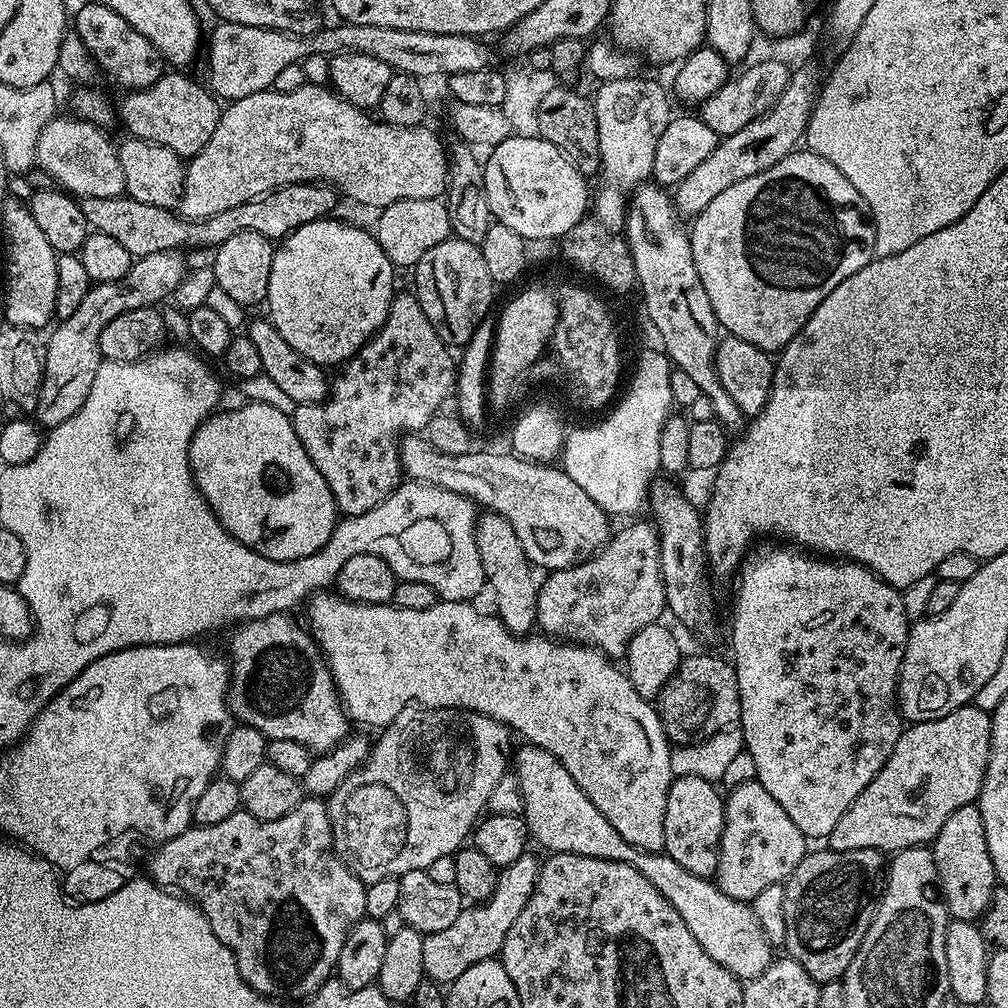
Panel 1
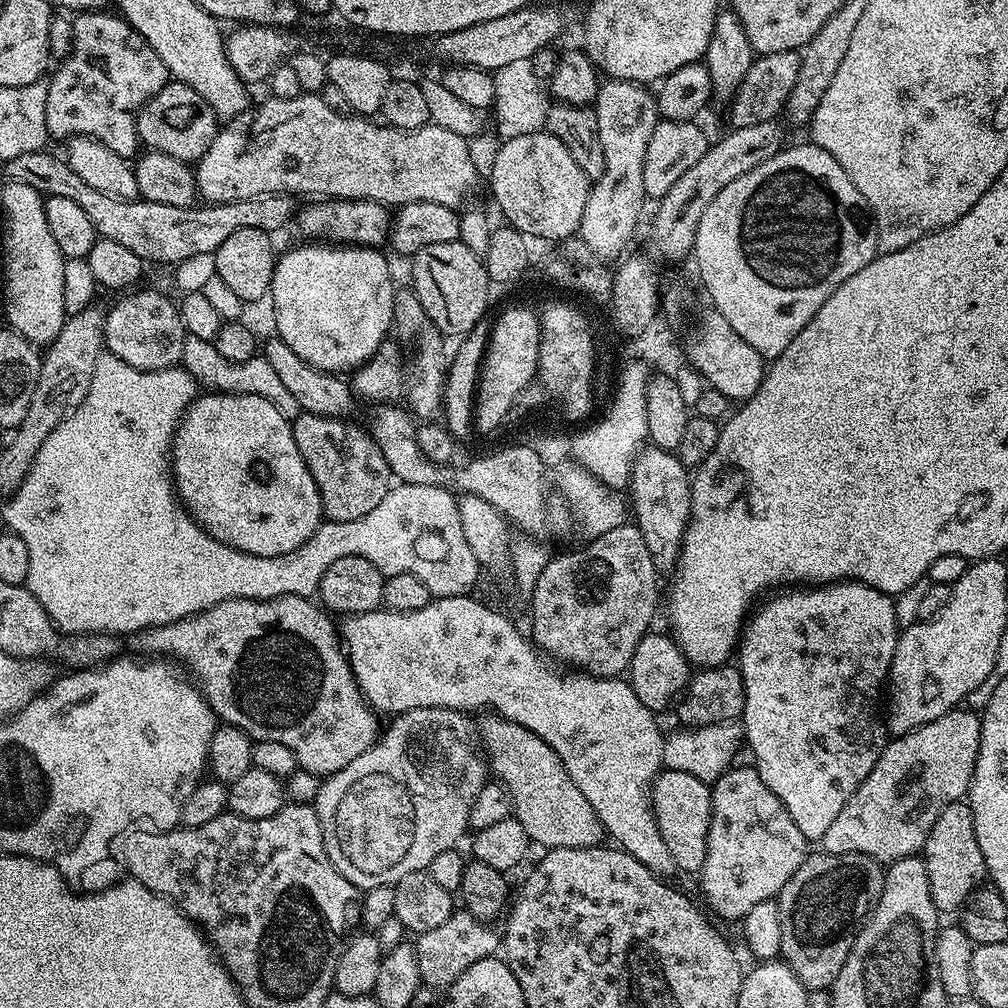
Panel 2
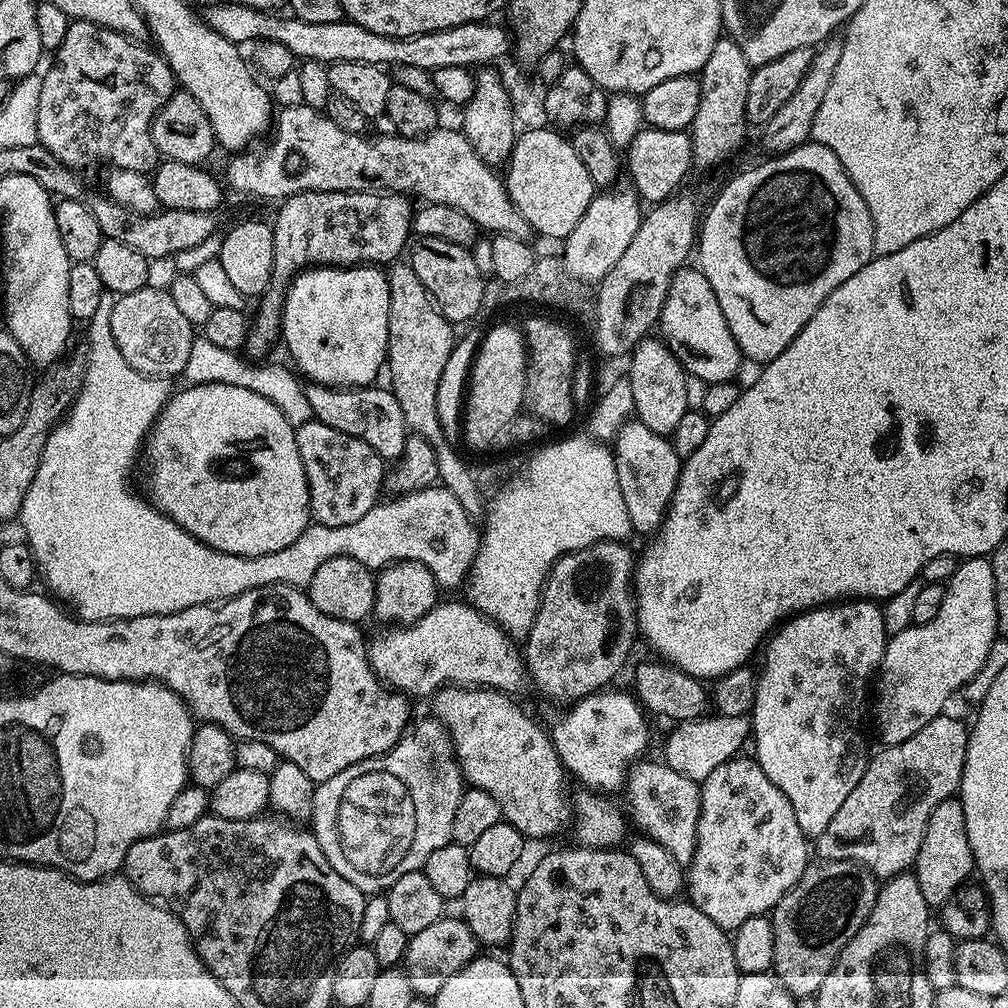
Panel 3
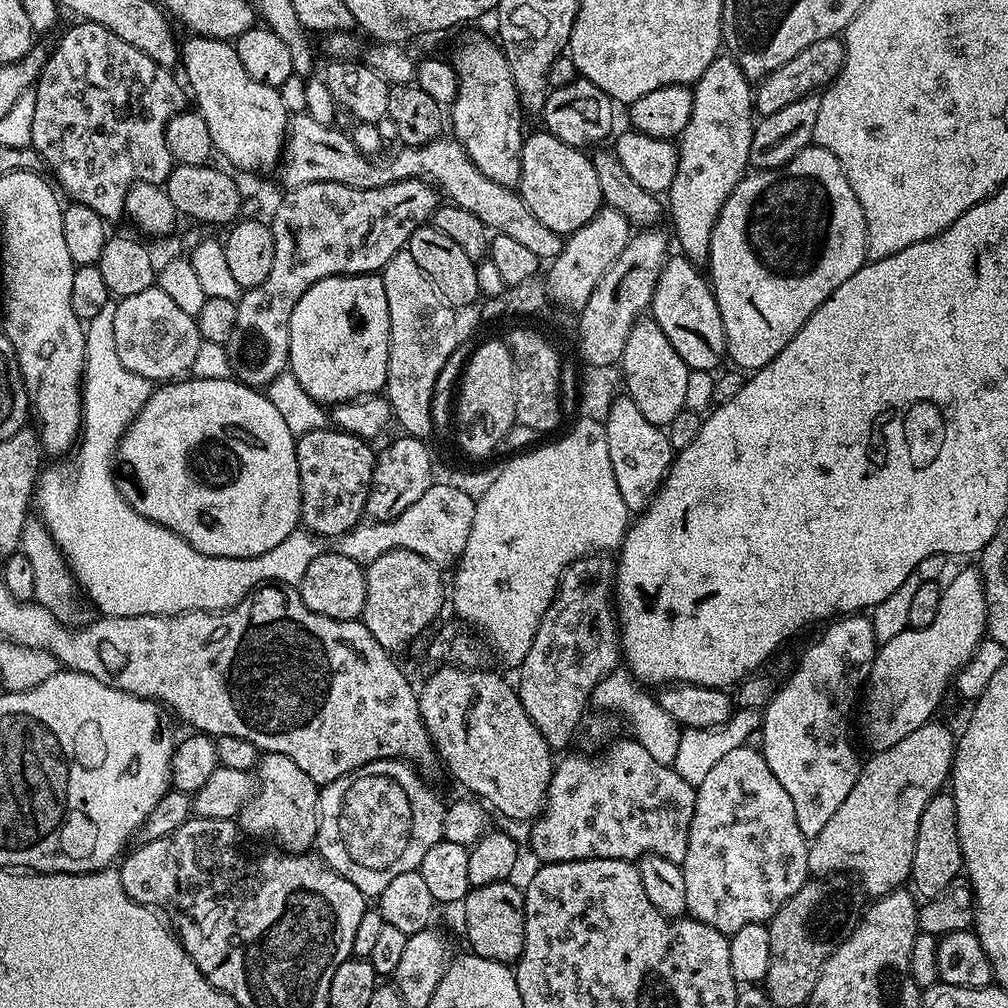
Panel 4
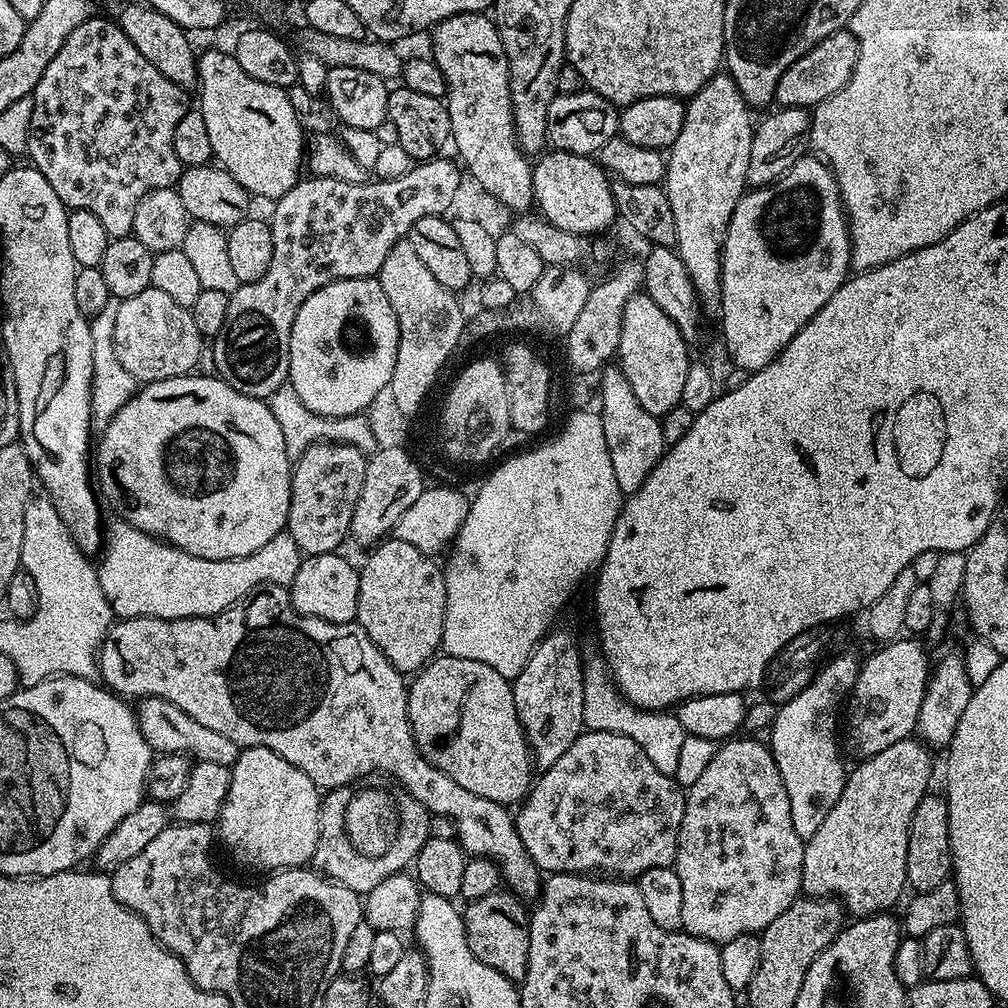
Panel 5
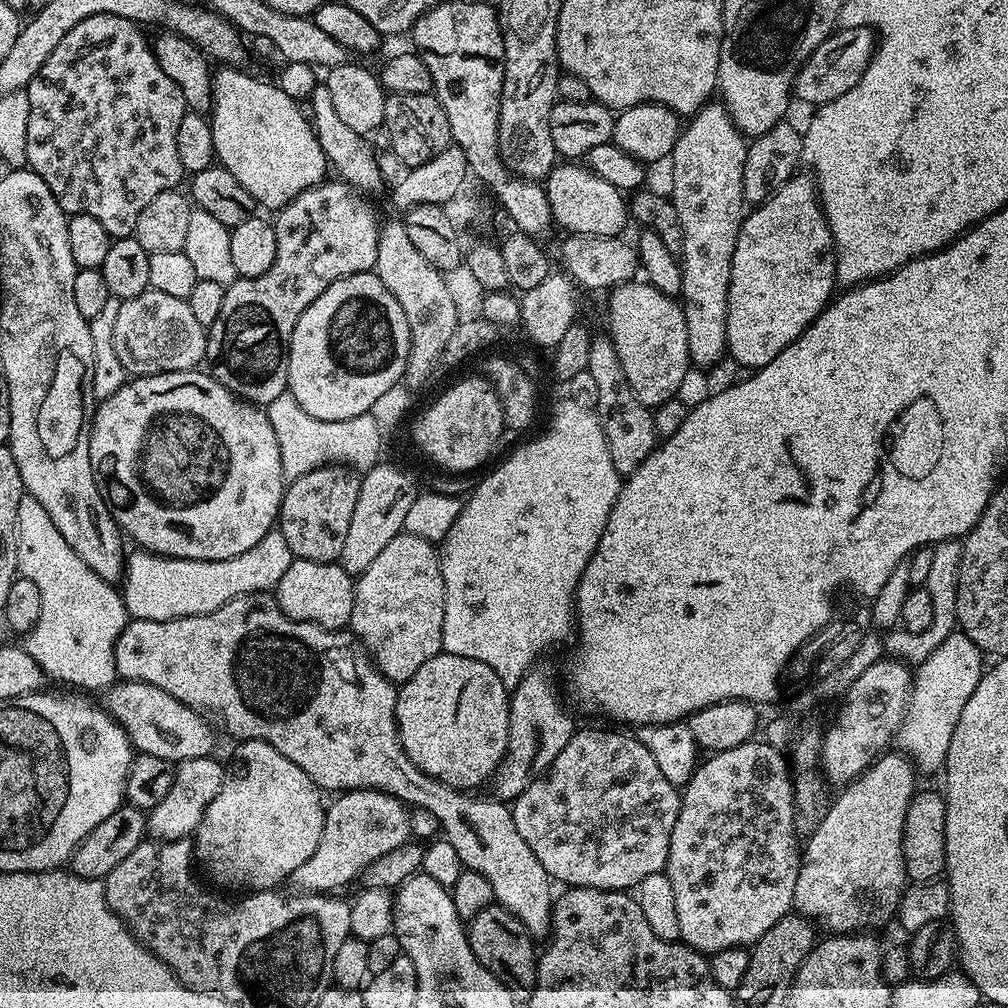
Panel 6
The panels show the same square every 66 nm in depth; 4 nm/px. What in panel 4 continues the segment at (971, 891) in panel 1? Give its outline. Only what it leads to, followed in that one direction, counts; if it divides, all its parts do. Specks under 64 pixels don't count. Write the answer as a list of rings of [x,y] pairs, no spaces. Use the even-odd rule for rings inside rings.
[[[941,790],[934,798],[930,798],[930,802],[926,802],[926,810],[922,810],[922,818],[918,818],[918,838],[914,838],[911,887],[921,901],[934,898],[942,894],[942,890],[946,890],[950,882],[958,879],[963,866],[962,846],[958,842],[958,810],[954,810],[951,791]]]

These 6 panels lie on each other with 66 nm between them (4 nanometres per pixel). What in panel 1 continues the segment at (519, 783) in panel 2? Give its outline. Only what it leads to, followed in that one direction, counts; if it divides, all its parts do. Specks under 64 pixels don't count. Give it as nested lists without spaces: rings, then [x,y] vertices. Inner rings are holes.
[[[525,743],[523,747],[515,749],[514,772],[520,777],[520,789],[524,799],[522,813],[524,823],[528,826],[529,837],[535,843],[537,840],[542,847],[548,848],[549,853],[582,854],[586,858],[617,860],[634,866],[634,870],[638,870],[642,878],[646,878],[650,886],[654,886],[654,890],[658,890],[658,894],[662,894],[662,898],[666,898],[666,902],[670,902],[670,906],[674,906],[674,910],[682,914],[682,922],[686,922],[690,934],[698,938],[698,946],[702,946],[702,950],[706,950],[706,954],[710,954],[710,958],[714,958],[718,966],[730,970],[730,974],[734,974],[737,980],[747,982],[758,978],[758,974],[762,974],[771,966],[774,959],[772,953],[774,946],[768,941],[766,934],[762,934],[762,926],[758,926],[758,918],[745,901],[730,898],[711,879],[690,874],[686,866],[678,866],[678,862],[674,862],[674,858],[670,858],[665,851],[644,852],[641,848],[630,846],[630,842],[626,842],[626,838],[622,838],[622,834],[618,834],[618,830],[614,830],[614,826],[610,826],[610,822],[602,818],[602,810],[598,810],[598,806],[594,806],[590,798],[586,798],[578,782],[570,778],[570,770],[566,770],[566,766],[562,766],[562,762],[558,762],[558,758],[550,754],[550,750],[537,748],[535,744],[530,743]]]

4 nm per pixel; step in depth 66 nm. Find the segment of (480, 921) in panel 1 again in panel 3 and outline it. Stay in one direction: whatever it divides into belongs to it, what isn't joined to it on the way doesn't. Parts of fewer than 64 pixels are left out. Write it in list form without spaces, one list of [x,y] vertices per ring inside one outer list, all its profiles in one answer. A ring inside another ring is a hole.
[[[451,914],[440,917],[438,922],[426,926],[426,930],[411,933],[408,938],[408,952],[402,964],[410,978],[413,993],[420,998],[434,998],[458,970],[465,968],[472,960],[477,959],[478,945],[476,936],[462,918],[456,920]]]

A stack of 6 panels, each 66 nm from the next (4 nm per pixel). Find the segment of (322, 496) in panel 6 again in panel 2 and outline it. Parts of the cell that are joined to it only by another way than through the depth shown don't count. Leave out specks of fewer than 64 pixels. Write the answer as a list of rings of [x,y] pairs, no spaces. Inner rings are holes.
[[[305,412],[291,421],[294,443],[298,445],[298,454],[302,454],[302,462],[306,462],[306,470],[310,470],[310,478],[318,486],[318,494],[324,511],[323,519],[328,522],[354,522],[354,518],[362,518],[370,514],[388,491],[394,487],[394,477],[390,466],[386,466],[386,458],[382,458],[382,450],[368,435],[363,427],[351,424],[351,419],[334,416],[315,416]]]

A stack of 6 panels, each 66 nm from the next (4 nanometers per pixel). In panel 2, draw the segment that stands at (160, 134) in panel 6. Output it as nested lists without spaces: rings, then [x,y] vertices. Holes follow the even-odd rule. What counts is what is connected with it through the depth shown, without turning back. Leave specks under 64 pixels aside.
[[[97,10],[71,17],[72,49],[48,80],[46,126],[49,137],[57,136],[61,142],[74,136],[91,136],[114,154],[132,158],[137,155],[136,148],[141,147],[136,114],[162,86],[169,84],[170,77],[166,62],[158,58],[146,38],[134,31],[123,16],[109,12]]]

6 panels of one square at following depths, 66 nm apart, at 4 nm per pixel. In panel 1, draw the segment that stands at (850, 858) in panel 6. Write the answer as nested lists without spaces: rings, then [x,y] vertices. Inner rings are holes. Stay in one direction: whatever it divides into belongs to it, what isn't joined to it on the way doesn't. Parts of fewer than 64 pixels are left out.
[[[975,703],[964,705],[942,718],[934,718],[930,722],[908,724],[903,729],[890,754],[890,758],[882,766],[882,770],[854,798],[850,810],[838,818],[838,826],[826,838],[831,851],[845,852],[859,848],[873,848],[882,854],[895,854],[907,848],[919,848],[931,845],[938,830],[958,810],[958,806],[976,804],[980,798],[982,782],[988,765],[988,751],[992,737],[992,718],[987,712],[977,708]]]

